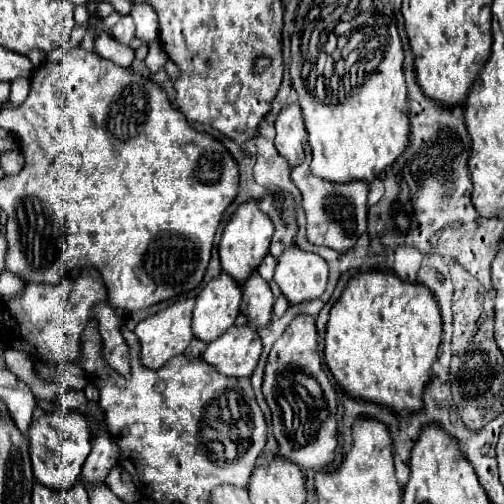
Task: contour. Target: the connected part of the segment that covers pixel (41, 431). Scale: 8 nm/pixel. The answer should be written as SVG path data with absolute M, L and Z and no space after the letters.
M55 411L43 415L41 419L31 423L29 439L35 479L49 489L57 491L71 489L79 481L81 467L91 451L91 429L87 417L77 411Z

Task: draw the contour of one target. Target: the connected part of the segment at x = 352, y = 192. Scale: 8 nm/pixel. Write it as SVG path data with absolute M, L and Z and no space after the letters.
M309 153L303 165L291 169L293 183L301 189L303 195L303 209L307 213L307 237L313 245L331 247L339 253L349 251L357 239L365 233L367 225L367 183L365 181L351 181L351 183L331 183L325 179L317 179L311 175L309 169Z

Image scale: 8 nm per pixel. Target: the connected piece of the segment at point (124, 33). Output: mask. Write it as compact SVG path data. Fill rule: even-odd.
M129 15L121 17L121 19L111 27L109 35L111 35L113 39L117 39L119 43L129 45L129 41L135 37L135 25L133 25L133 19L131 19Z

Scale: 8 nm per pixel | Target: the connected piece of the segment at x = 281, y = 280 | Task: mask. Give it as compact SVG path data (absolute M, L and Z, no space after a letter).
M299 247L285 249L275 269L275 283L287 297L289 305L319 299L327 289L327 279L329 267L325 259Z

